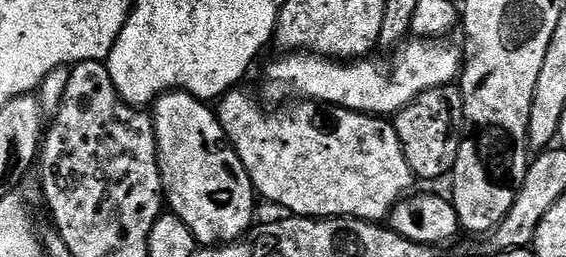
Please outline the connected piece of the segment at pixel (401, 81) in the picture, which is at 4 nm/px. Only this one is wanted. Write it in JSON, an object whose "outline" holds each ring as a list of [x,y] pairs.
{"outline":[[[415,37],[394,48],[391,67],[371,61],[324,59],[310,53],[287,53],[267,67],[267,79],[277,98],[296,95],[299,101],[344,107],[362,115],[394,117],[421,93],[454,84],[463,70],[464,52],[450,38]]]}

